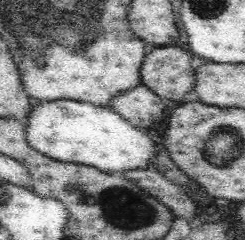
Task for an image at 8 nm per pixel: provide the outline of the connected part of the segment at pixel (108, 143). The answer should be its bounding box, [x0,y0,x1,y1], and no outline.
[24,99,156,174]

